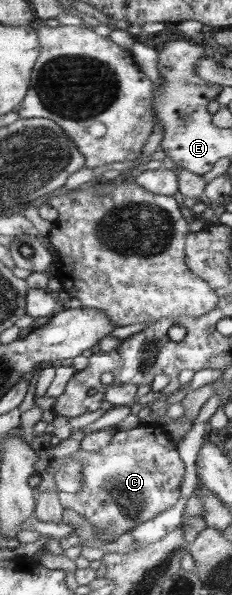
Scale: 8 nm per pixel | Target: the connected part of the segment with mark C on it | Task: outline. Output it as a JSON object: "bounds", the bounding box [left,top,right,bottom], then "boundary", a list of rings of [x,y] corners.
{"bounds":[37,422,186,539],"boundary":[[[157,422],[140,424],[128,431],[117,430],[109,445],[99,451],[78,449],[70,460],[82,462],[82,489],[75,494],[58,491],[55,481],[61,462],[52,460],[50,466],[40,473],[37,491],[56,491],[63,509],[73,509],[93,524],[105,539],[111,539],[140,523],[170,509],[180,498],[180,486],[186,474],[185,463],[179,452],[162,431]]]}

